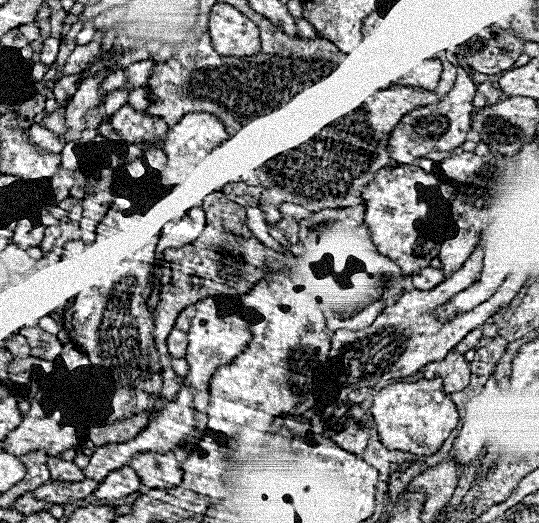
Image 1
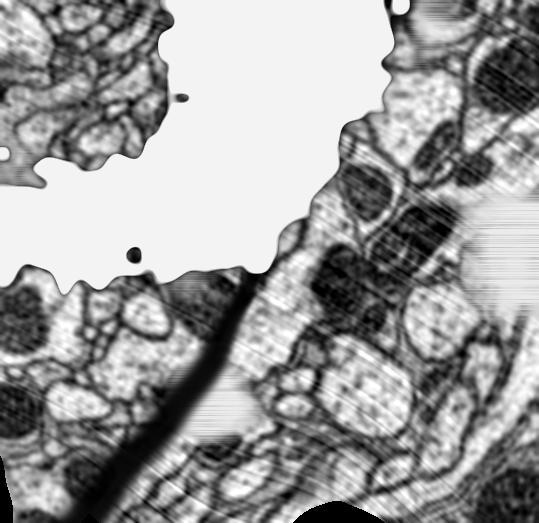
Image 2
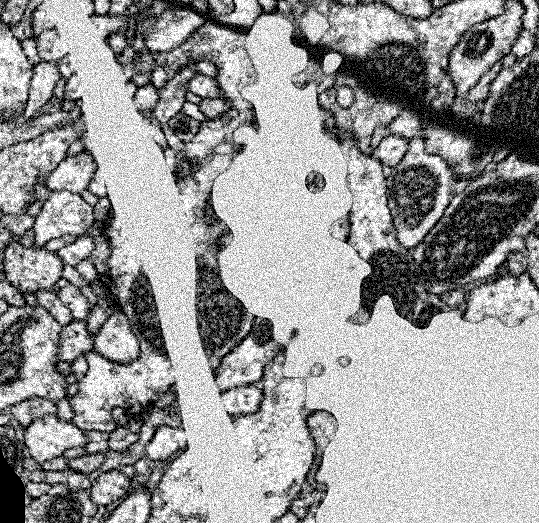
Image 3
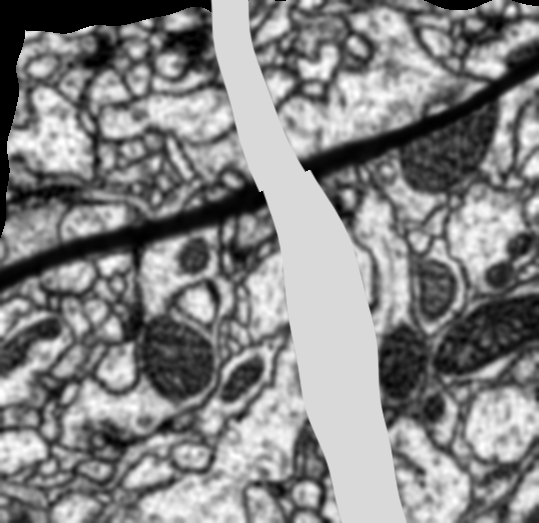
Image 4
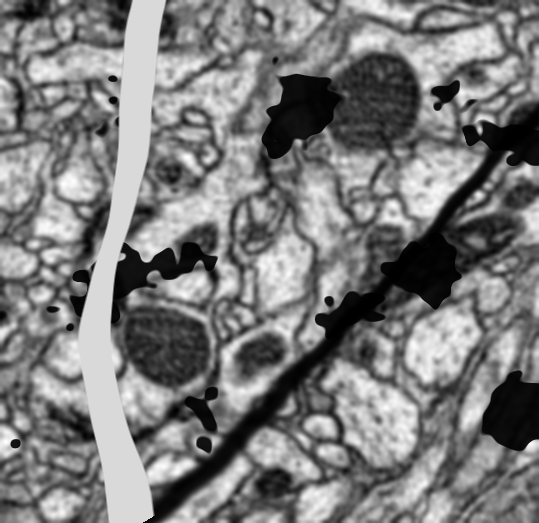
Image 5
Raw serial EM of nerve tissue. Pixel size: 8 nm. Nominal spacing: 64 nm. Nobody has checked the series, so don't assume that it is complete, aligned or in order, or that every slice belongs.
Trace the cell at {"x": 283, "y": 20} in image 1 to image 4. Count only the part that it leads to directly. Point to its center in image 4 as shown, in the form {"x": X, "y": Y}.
{"x": 439, "y": 42}

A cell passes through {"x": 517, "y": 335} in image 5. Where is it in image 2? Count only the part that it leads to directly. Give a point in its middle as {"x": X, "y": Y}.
{"x": 482, "y": 362}

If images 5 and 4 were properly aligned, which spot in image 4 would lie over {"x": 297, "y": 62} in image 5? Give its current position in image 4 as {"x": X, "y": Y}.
{"x": 402, "y": 115}

